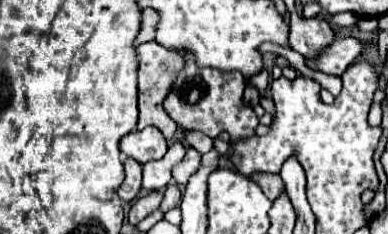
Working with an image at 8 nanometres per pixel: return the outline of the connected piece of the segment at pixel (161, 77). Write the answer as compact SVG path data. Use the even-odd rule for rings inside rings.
M147 42L135 48L139 56L139 124L137 130L143 130L147 126L155 126L163 132L167 140L173 138L177 126L171 118L167 118L163 110L163 98L167 96L167 86L171 86L175 74L179 74L179 68L183 68L183 50L167 50L159 46L157 42Z

